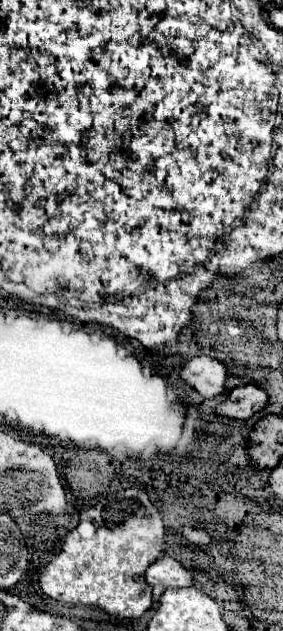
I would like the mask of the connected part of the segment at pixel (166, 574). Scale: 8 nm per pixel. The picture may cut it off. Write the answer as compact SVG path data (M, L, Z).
M161 555L155 563L151 563L145 571L145 581L153 587L153 599L161 597L161 591L167 587L189 587L193 585L191 571L187 571L181 563L177 563L169 555Z

